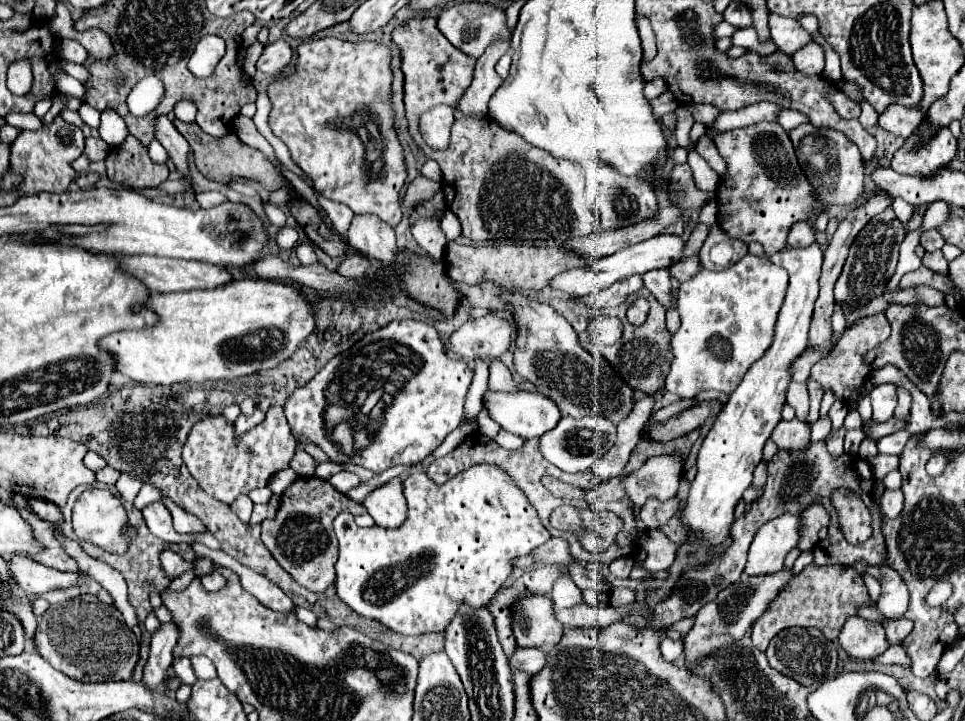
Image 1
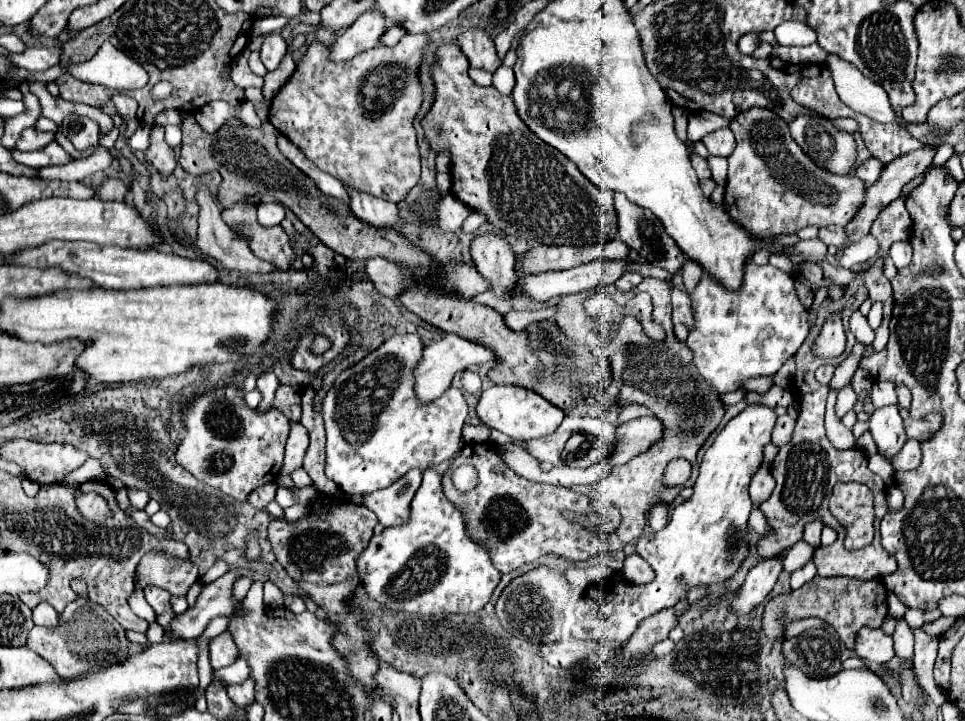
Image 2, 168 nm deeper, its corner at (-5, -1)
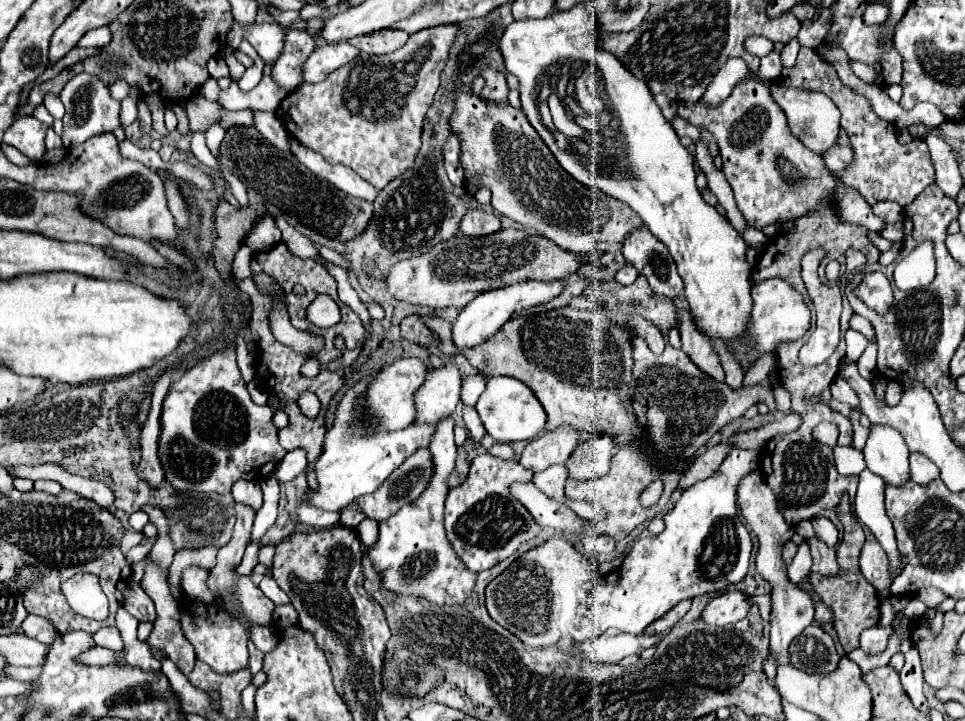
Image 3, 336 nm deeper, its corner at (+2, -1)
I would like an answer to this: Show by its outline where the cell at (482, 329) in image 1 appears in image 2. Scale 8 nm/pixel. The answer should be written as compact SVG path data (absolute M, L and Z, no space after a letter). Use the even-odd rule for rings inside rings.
M455 334L443 336L439 342L423 348L423 360L419 360L419 364L415 366L415 396L417 396L419 404L429 404L429 402L437 400L451 386L451 380L457 372L461 372L469 366L485 364L485 362L493 362L493 360L495 360L493 352L477 342L465 340Z

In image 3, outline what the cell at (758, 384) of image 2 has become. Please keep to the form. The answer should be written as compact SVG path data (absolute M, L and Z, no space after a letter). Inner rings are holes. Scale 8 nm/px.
M678 310L676 312L676 320L678 320L678 330L682 336L682 350L690 356L690 360L708 376L716 378L718 382L724 382L724 370L722 364L710 344L710 338L704 336L704 332L700 332L690 316L688 310Z

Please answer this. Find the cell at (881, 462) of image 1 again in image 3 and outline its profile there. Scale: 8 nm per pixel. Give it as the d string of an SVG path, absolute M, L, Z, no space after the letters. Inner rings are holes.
M920 452L910 454L910 480L916 484L928 484L932 478L938 478L938 468Z

